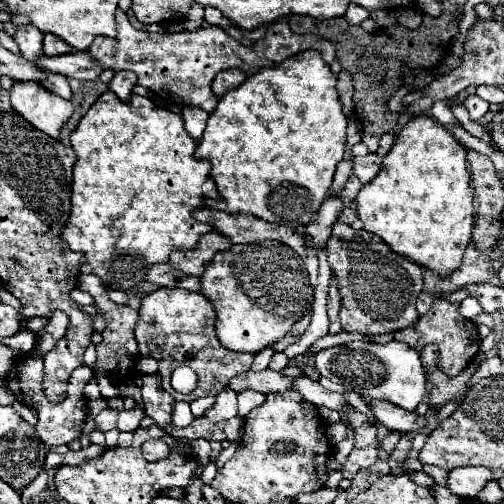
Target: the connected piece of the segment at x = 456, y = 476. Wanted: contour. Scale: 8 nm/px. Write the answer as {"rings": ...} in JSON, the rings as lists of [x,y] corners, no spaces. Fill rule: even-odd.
{"rings":[[[460,467],[450,471],[448,489],[460,497],[476,497],[478,491],[484,489],[484,485],[490,481],[496,479],[492,471],[486,471],[486,467]]]}

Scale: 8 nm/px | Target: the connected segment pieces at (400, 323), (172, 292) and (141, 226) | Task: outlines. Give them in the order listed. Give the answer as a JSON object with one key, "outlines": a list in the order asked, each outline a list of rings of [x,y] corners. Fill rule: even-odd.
{"outlines":[[[[336,223],[332,237],[328,239],[328,263],[338,279],[338,289],[342,295],[340,321],[342,329],[348,333],[392,333],[406,329],[418,321],[416,299],[422,291],[422,269],[406,257],[392,253],[382,241],[372,249],[362,239],[376,239],[366,231],[356,231],[350,225]],[[350,261],[354,261],[354,271],[350,271]]],[[[158,289],[152,295],[144,297],[140,307],[140,321],[136,325],[136,341],[140,355],[154,357],[160,367],[158,375],[162,377],[162,387],[174,399],[194,401],[206,395],[218,395],[224,387],[228,387],[230,379],[246,373],[252,365],[252,353],[234,353],[220,345],[214,333],[216,311],[214,305],[202,293],[190,293],[186,289]],[[188,365],[198,375],[198,385],[190,395],[180,395],[170,385],[170,375],[176,367]]],[[[106,91],[82,117],[70,135],[70,143],[78,161],[74,165],[72,213],[62,239],[72,251],[88,255],[82,257],[82,273],[96,273],[106,287],[128,291],[144,281],[146,267],[168,263],[172,251],[194,249],[198,239],[214,229],[192,217],[198,207],[204,209],[202,185],[208,179],[210,163],[194,157],[196,141],[186,133],[182,115],[158,107],[148,97],[132,95],[124,103],[112,91]]]]}

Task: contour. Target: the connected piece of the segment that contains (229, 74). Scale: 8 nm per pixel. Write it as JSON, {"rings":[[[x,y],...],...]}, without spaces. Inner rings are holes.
{"rings":[[[226,69],[226,71],[220,71],[214,81],[212,81],[212,89],[214,89],[214,95],[216,97],[222,97],[226,91],[238,87],[240,83],[244,83],[246,75],[240,71],[240,69]]]}

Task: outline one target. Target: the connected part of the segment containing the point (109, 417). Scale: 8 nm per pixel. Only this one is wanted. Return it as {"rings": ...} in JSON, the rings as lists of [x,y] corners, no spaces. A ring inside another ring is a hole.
{"rings":[[[106,407],[106,409],[100,411],[98,417],[96,417],[98,429],[100,429],[100,431],[116,429],[116,419],[118,419],[118,409],[110,409],[110,407]]]}

